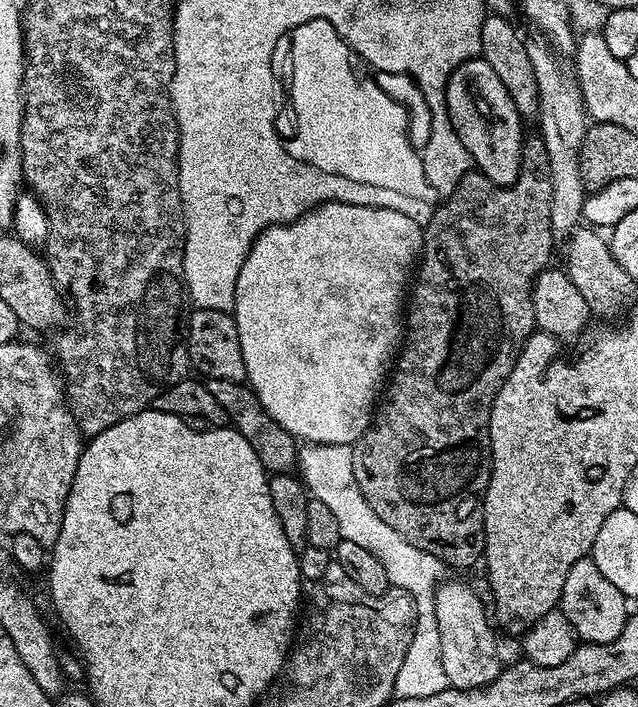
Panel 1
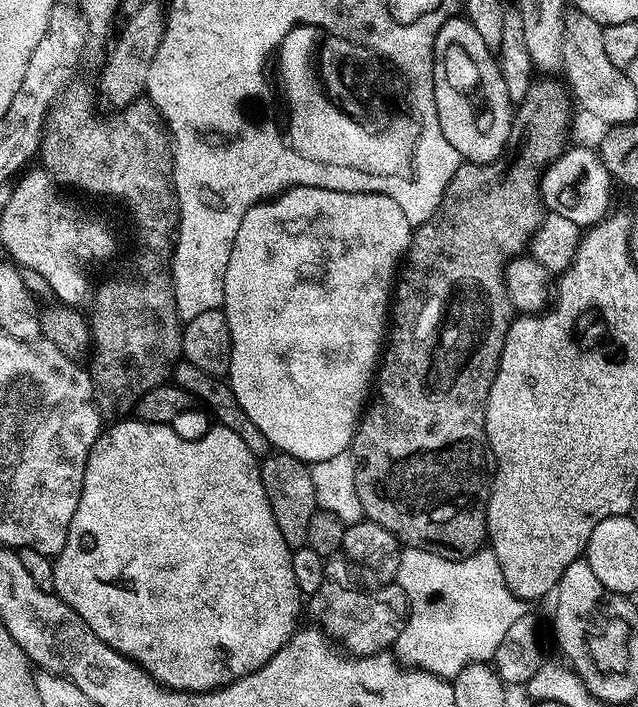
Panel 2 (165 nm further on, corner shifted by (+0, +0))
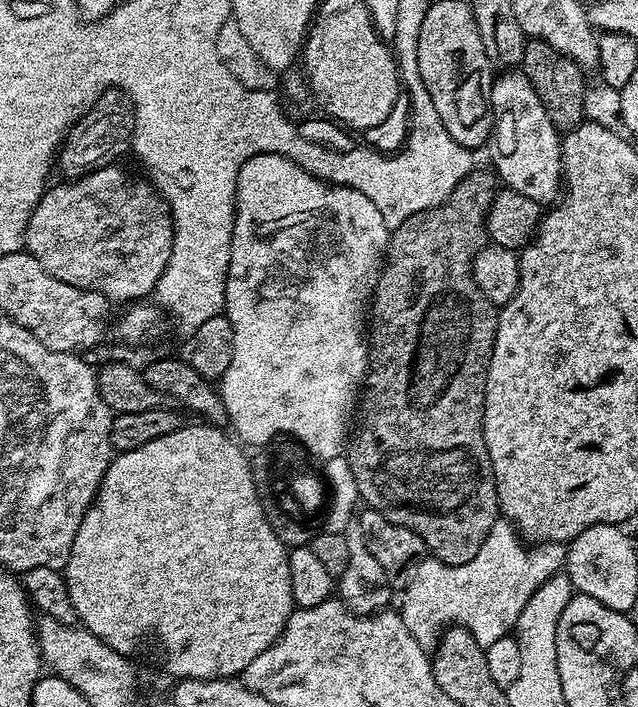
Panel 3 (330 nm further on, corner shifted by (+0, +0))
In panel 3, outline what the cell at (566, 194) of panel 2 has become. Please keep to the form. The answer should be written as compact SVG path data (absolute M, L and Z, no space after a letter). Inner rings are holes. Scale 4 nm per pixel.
M504 70L492 82L492 134L488 137L486 153L492 159L499 183L505 189L512 189L518 194L532 198L541 206L552 206L557 203L562 192L562 173L564 163L560 157L561 133L552 124L546 114L546 106L542 106L542 98L530 86L530 78L526 78L523 70Z

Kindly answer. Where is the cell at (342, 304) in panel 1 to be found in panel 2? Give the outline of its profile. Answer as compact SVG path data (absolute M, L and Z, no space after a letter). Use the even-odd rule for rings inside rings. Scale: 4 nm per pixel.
M285 188L279 194L255 204L246 210L238 234L234 234L234 246L230 250L230 262L226 262L224 279L224 302L222 310L230 326L232 357L227 381L232 385L232 393L238 406L258 426L258 430L268 439L275 451L285 452L305 462L315 462L334 458L334 454L349 451L352 435L365 411L370 389L378 371L378 361L382 356L382 345L386 340L386 321L390 316L390 293L398 276L398 262L403 261L408 243L412 241L414 225L402 214L394 198L377 192L339 192L325 188Z

